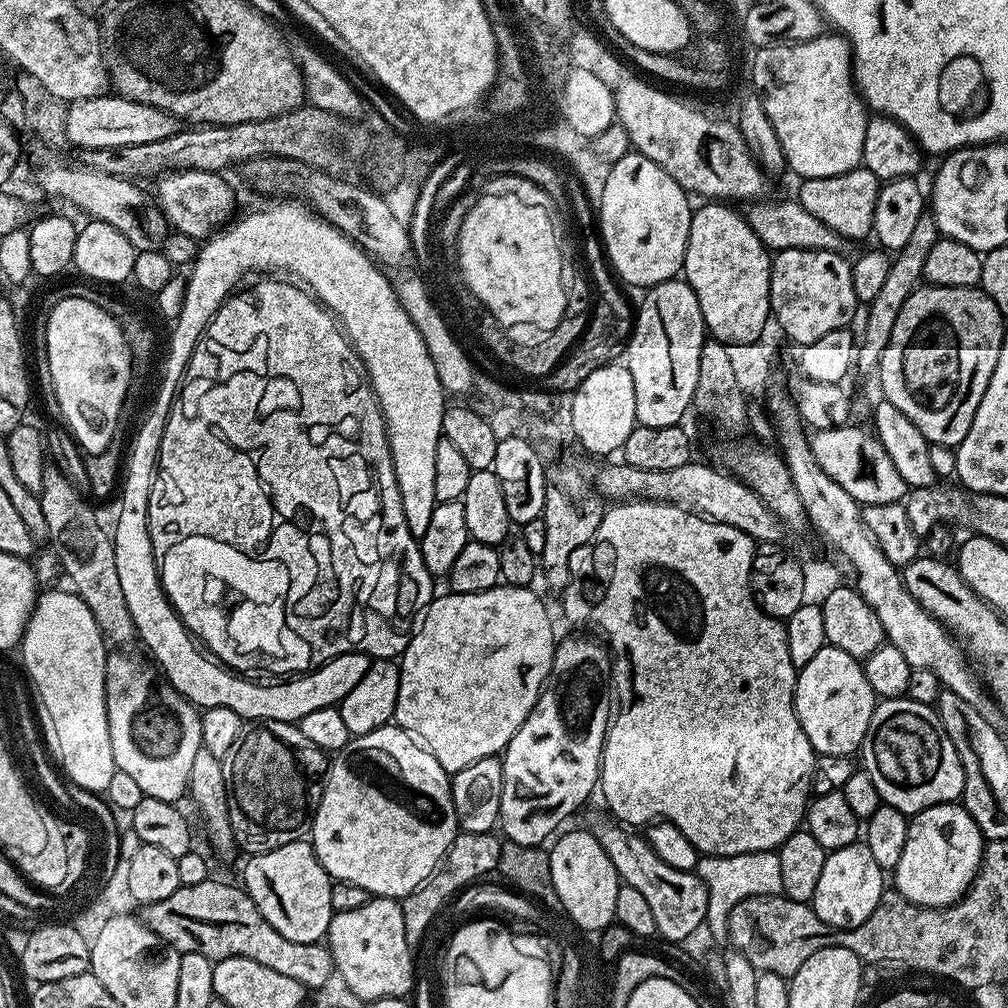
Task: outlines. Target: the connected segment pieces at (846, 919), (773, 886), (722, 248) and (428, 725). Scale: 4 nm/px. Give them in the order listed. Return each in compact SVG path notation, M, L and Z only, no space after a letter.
M863 842L847 844L838 850L828 852L826 866L822 866L822 874L818 877L818 886L811 898L811 906L822 918L822 922L829 924L831 928L853 928L874 910L880 901L880 895L886 891L884 884L885 873L874 862L874 854L870 854L868 845Z
M775 851L751 852L737 856L717 856L704 864L704 881L708 890L707 924L717 938L727 937L728 919L734 906L752 896L774 896L783 893L780 857Z
M704 202L701 208L697 207L692 213L692 221L690 222L690 230L688 231L688 245L684 251L684 266L682 269L683 279L688 281L690 287L696 292L698 305L701 306L702 318L704 319L707 328L707 335L716 341L720 341L724 345L727 344L755 344L761 339L760 336L764 332L764 327L767 326L768 320L770 324L770 274L772 273L772 261L770 259L769 249L765 248L763 240L756 232L755 228L748 223L743 215L740 216L735 212L735 207L729 206L724 202Z
M497 586L479 592L478 594L466 594L449 591L448 596L437 595L432 603L424 609L422 619L418 627L412 633L412 640L405 650L400 665L400 685L398 686L398 702L396 703L395 723L413 737L419 738L426 745L428 751L438 758L442 770L454 774L474 762L478 762L487 756L496 756L503 753L508 747L510 738L522 726L522 722L532 713L536 707L540 693L544 690L549 676L552 675L552 656L556 653L558 636L552 633L552 620L544 609L544 604L532 593L531 587L514 588L511 586Z

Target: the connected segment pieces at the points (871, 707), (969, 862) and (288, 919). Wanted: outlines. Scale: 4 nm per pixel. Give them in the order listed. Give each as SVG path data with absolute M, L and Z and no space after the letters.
M826 646L814 654L811 662L799 669L796 678L796 713L806 738L810 738L813 748L821 757L848 756L859 753L866 738L870 718L874 714L878 697L873 692L861 661L838 650Z
M959 803L939 804L938 806L930 806L926 810L917 812L911 817L908 825L908 833L906 834L906 846L902 846L902 858L898 862L898 866L894 870L896 876L895 891L900 892L907 900L915 904L925 904L928 908L940 908L955 903L961 896L969 891L973 878L976 877L976 869L980 867L980 857L982 855L982 833L980 827L974 822L974 818Z
M301 838L269 852L249 855L247 859L242 884L262 918L266 918L282 938L290 938L290 942L314 944L323 941L334 915L330 906L334 881L320 865L311 843Z

